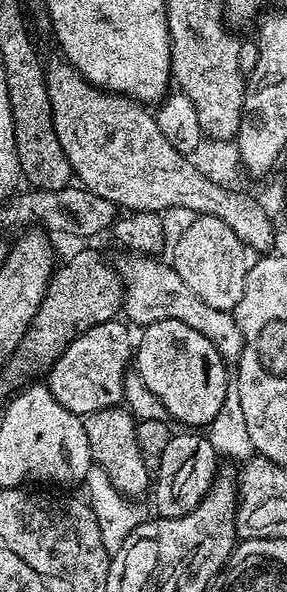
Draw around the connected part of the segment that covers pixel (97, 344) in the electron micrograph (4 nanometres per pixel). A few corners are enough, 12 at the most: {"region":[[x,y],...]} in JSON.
{"region":[[84,330],[49,365],[48,387],[75,414],[123,403],[130,332]]}

